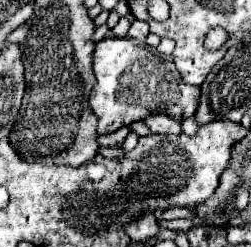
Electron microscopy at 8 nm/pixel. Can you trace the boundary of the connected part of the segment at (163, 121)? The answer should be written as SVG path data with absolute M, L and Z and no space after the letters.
M157 113L153 117L145 119L145 125L153 131L153 133L181 133L181 121L177 121L175 117L169 117L165 113Z

